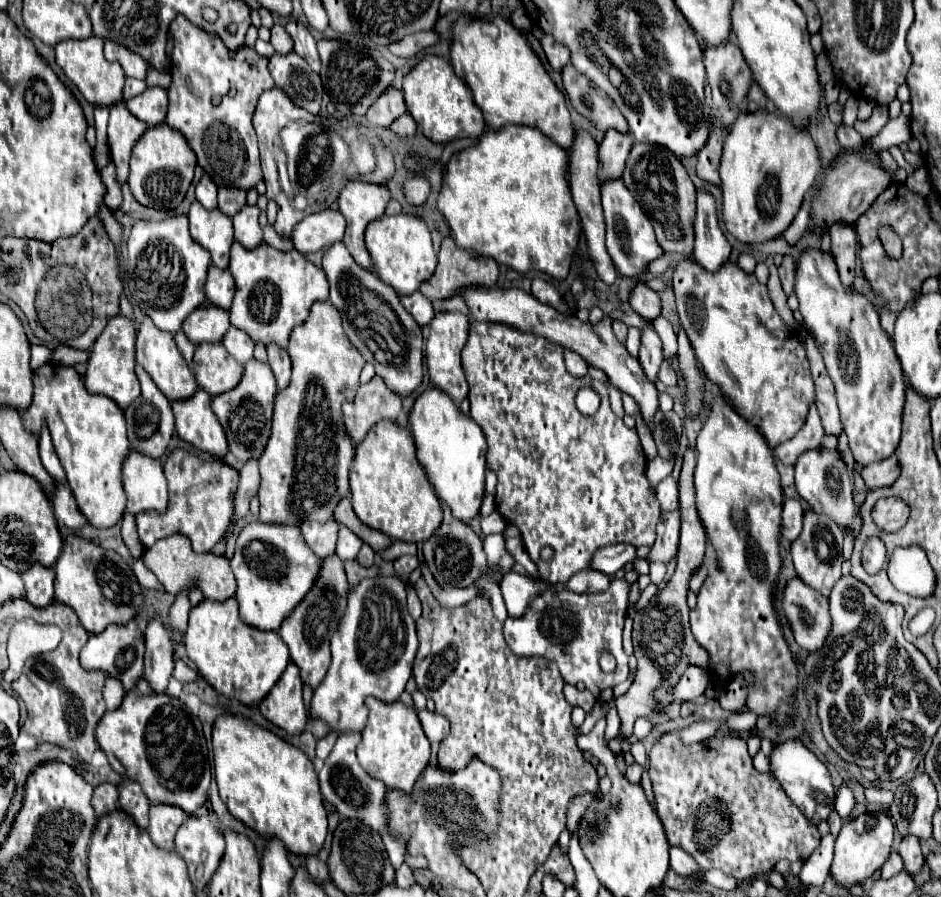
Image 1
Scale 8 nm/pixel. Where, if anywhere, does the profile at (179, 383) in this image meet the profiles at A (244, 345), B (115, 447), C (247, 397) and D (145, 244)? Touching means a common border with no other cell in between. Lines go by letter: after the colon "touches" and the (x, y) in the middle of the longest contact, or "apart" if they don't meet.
A: apart
B: apart
C: apart
D: touches (157, 325)

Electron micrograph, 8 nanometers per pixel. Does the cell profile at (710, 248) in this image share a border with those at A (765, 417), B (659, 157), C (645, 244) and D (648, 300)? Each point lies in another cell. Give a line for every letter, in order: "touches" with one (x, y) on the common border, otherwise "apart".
A: touches (707, 270)
B: touches (693, 224)
C: apart
D: apart

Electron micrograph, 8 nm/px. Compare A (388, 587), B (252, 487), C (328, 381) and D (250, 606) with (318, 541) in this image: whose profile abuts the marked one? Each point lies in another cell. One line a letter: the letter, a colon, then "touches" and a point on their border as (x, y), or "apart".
A: apart
B: apart
C: touches (314, 521)
D: touches (307, 545)

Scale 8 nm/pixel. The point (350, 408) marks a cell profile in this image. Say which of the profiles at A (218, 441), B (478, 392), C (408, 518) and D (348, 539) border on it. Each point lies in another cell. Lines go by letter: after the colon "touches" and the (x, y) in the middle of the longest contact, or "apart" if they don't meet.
A: apart
B: apart
C: touches (374, 426)
D: apart

